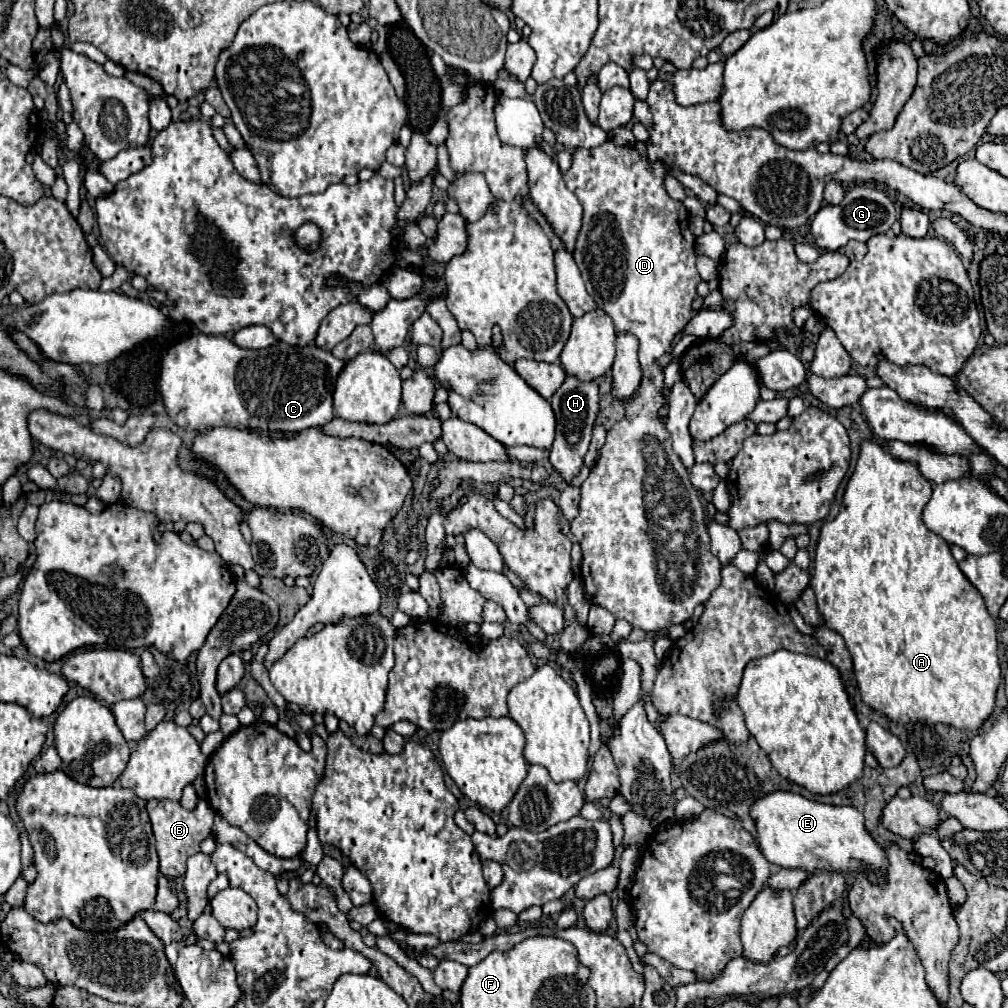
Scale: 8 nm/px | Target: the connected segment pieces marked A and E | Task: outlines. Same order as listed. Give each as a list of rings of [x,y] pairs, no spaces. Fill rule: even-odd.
[[[865,440],[861,446],[861,456],[857,462],[857,468],[847,484],[845,496],[843,496],[843,508],[839,516],[833,522],[825,522],[821,528],[817,552],[815,552],[815,562],[813,562],[813,576],[811,576],[811,588],[815,590],[817,596],[817,608],[819,614],[823,616],[823,622],[839,632],[845,640],[845,646],[853,658],[853,672],[859,684],[861,700],[869,704],[873,710],[883,712],[889,720],[895,720],[899,724],[905,722],[929,722],[929,724],[945,724],[951,728],[975,732],[979,730],[987,718],[993,714],[995,708],[995,696],[997,688],[1001,682],[1001,668],[999,668],[999,658],[997,658],[997,626],[995,620],[989,616],[987,606],[979,590],[967,580],[967,576],[959,570],[957,560],[953,558],[949,544],[935,532],[931,532],[921,518],[921,512],[925,504],[931,498],[931,482],[925,480],[919,472],[919,468],[911,462],[899,462],[891,458],[891,454],[875,444],[873,440]]]
[[[771,792],[751,806],[755,820],[755,838],[763,856],[781,868],[801,868],[805,872],[829,870],[847,872],[847,862],[859,860],[871,882],[883,886],[883,870],[887,870],[887,854],[865,828],[865,818],[853,806],[833,806],[807,800],[793,792]]]

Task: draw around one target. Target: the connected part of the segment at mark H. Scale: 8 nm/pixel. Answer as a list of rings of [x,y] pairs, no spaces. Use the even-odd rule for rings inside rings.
[[[567,376],[565,382],[561,384],[561,388],[553,394],[551,406],[553,406],[555,416],[557,416],[557,436],[555,436],[555,442],[551,446],[549,462],[551,462],[553,470],[561,476],[563,482],[571,482],[581,472],[581,468],[585,464],[583,458],[589,450],[591,430],[593,430],[595,420],[597,420],[597,412],[599,412],[597,382],[581,382],[573,376]]]

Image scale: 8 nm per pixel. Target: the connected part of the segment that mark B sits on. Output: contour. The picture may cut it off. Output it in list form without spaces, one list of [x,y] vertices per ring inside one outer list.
[[[149,800],[147,812],[153,826],[155,848],[159,854],[159,872],[167,878],[179,878],[187,870],[187,858],[199,852],[199,842],[211,834],[215,812],[205,800],[199,800],[195,810],[185,810],[179,802],[171,800]]]

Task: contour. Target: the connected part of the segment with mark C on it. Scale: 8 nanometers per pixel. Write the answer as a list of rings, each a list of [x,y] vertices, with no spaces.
[[[195,334],[165,352],[161,358],[157,386],[169,418],[185,430],[201,432],[217,426],[229,426],[259,432],[299,432],[309,426],[325,426],[333,420],[333,390],[343,364],[343,360],[317,348],[315,344],[289,346],[279,342],[277,346],[247,350],[235,346],[227,336]]]

